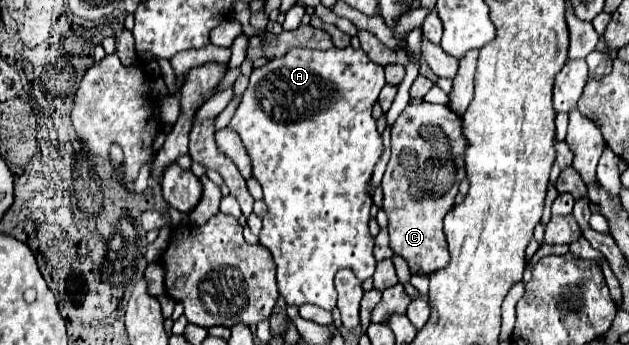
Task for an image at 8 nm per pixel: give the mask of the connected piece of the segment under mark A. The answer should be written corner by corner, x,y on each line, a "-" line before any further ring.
351,46
349,48
343,48
343,50
337,50
337,48
331,48
331,50
309,50
309,48
291,48
283,58
277,58
277,60
271,60
267,62
263,68
257,68
253,70
251,74
251,80
249,80
249,86
243,94
243,100
231,120
231,128
241,136
249,156
251,156
251,164
253,164
253,176
257,178
257,182
261,184
263,188
263,200
267,204
267,216
263,218
263,228
261,228
261,234
259,234
259,244
265,246
273,258
275,258
275,264
277,264
277,288
279,288
279,294
287,300
287,304
295,304
295,306
301,306
301,304
315,304
323,310
333,310
335,304
337,304
337,292
335,292
335,286
333,286
333,276
337,270
341,268
351,268
355,272
355,276
359,280
367,280
373,276
373,270
375,270
375,258
373,258
373,236
369,234
369,208
371,208
371,198
367,196
367,182
373,174
373,168
381,156
381,150
383,150
383,138
381,134
377,132
377,124
371,116
371,110
373,110
373,104
377,102
377,96
381,92
381,88
385,86
385,76
383,76
383,68
379,68
379,64
373,64
367,54
363,50
353,50

